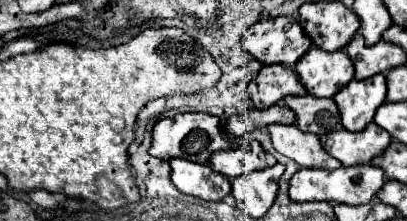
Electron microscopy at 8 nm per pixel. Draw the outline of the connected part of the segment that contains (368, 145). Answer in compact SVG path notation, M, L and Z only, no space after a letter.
M368 123L366 129L360 133L350 133L342 129L336 133L322 135L320 143L342 165L358 165L370 163L372 157L380 155L390 143L390 135L376 123Z

